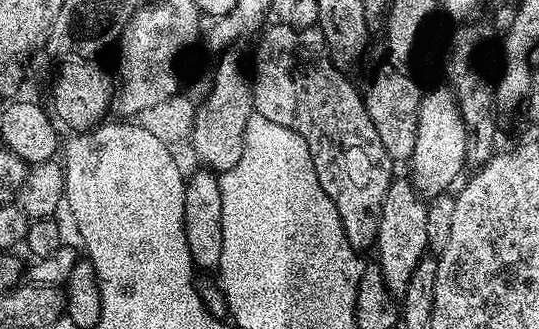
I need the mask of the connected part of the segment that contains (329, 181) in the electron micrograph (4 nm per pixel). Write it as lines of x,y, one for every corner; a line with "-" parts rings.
290,25
265,27
260,38
260,45
256,48
256,69
250,72
255,115
278,122
278,126
286,126
304,139
312,155
314,174
330,202
334,202
350,246
357,250
371,249
376,243
378,222
382,218
382,202
386,202
386,190
390,190
394,179
394,161
387,156
374,123
367,116
363,95
356,93
355,86
340,73
343,71
337,65
323,55
320,57
312,49
311,42

